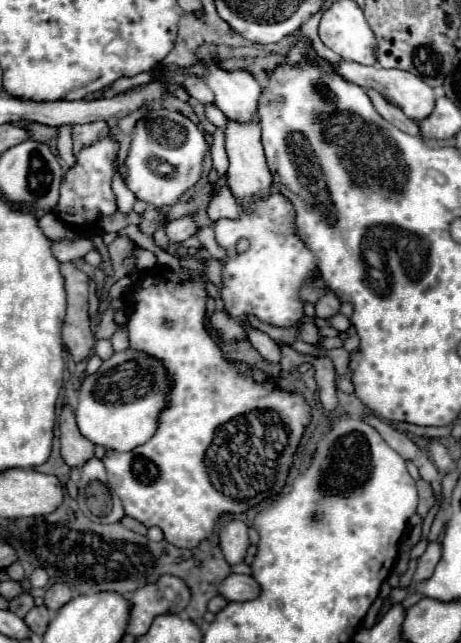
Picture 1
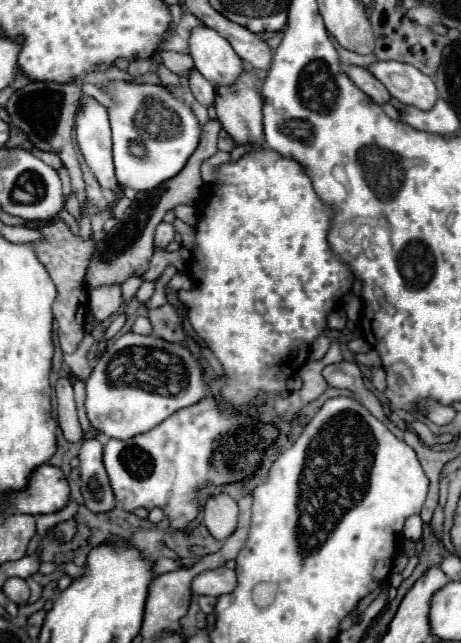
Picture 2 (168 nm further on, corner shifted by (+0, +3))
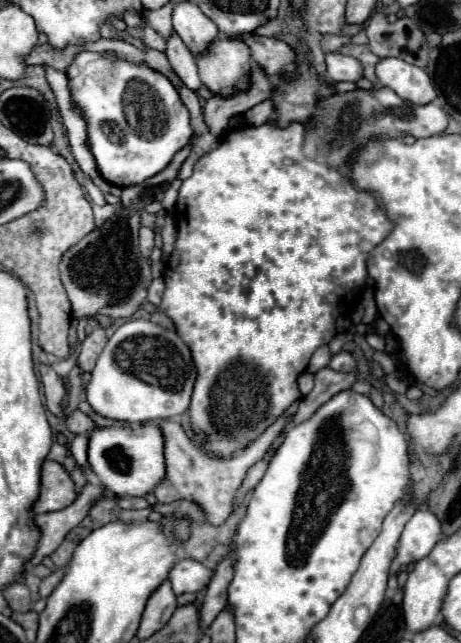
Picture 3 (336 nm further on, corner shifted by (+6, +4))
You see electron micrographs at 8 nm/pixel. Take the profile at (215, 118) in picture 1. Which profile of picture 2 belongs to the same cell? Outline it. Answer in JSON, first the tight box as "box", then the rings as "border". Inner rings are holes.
{"box":[189,68,215,106],"border":[[[195,68],[189,72],[189,88],[203,106],[215,104],[215,86],[207,78],[203,78],[203,74]]]}

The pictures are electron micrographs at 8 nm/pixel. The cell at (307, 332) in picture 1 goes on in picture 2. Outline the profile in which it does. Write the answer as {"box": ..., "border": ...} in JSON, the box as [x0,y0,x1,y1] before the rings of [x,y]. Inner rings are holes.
{"box":[311,336,331,360],"border":[[[319,336],[319,338],[313,342],[313,346],[311,346],[311,360],[321,360],[321,358],[327,354],[329,344],[331,344],[331,340],[329,340],[327,336]]]}

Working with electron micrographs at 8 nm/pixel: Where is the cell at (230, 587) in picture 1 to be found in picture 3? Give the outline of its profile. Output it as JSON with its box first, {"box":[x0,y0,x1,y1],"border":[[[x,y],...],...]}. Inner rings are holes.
{"box":[169,559,215,595],"border":[[[181,559],[169,573],[169,581],[177,595],[181,593],[199,593],[211,581],[215,573],[199,561]]]}

